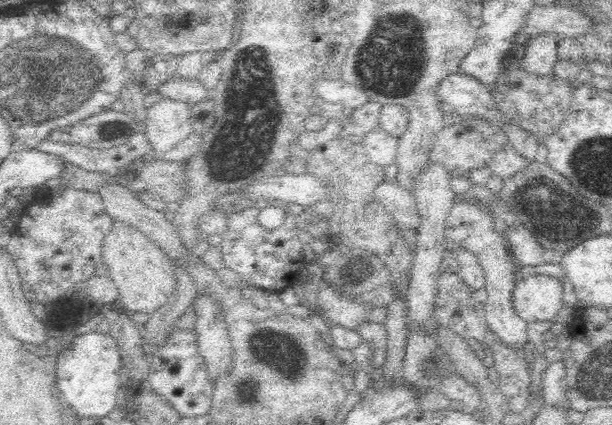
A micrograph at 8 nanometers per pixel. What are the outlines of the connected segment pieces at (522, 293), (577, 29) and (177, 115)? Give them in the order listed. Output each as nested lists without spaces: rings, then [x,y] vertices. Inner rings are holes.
[[[534,274],[524,276],[513,290],[516,313],[527,324],[530,322],[556,322],[566,308],[564,285],[558,278]]]
[[[563,3],[546,6],[533,4],[524,24],[521,33],[529,37],[528,41],[524,41],[525,44],[530,44],[530,40],[534,40],[540,34],[554,34],[558,42],[565,38],[579,40],[593,28],[588,17],[582,16],[580,11]],[[528,27],[534,27],[538,34],[530,34],[526,30]]]
[[[160,99],[146,108],[144,122],[150,148],[168,152],[180,144],[190,132],[190,106],[176,99]]]

